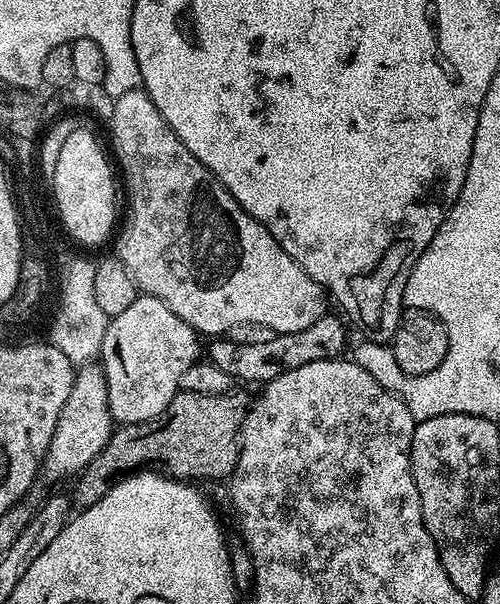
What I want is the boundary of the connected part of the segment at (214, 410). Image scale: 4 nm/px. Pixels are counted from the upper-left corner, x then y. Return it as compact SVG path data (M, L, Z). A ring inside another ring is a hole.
M179 391L159 417L115 428L110 434L110 442L77 478L79 506L104 499L115 481L146 466L157 467L165 476L175 479L211 477L218 481L221 477L222 480L229 478L238 462L242 424L251 404L249 396L246 398L237 391L224 395Z

